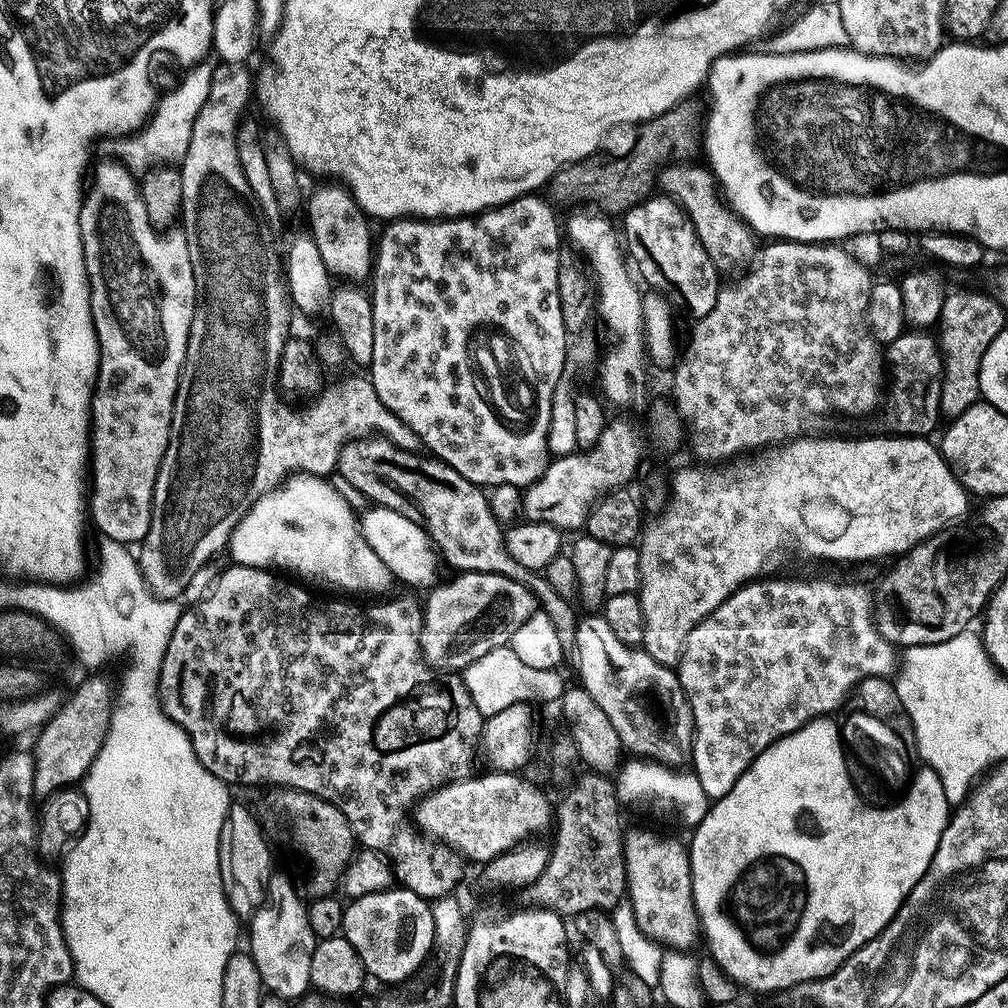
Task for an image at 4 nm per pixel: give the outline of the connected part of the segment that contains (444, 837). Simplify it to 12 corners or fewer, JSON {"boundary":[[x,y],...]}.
{"boundary":[[488,770],[424,797],[421,829],[487,862],[554,824],[524,774]]}

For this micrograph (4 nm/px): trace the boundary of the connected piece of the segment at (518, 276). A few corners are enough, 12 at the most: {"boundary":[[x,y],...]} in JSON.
{"boundary":[[553,205],[383,225],[370,379],[527,489],[570,333]]}

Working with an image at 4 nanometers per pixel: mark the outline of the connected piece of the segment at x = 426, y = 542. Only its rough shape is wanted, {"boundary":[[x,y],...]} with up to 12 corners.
{"boundary":[[389,508],[360,520],[399,583],[435,588],[442,556],[424,528]]}

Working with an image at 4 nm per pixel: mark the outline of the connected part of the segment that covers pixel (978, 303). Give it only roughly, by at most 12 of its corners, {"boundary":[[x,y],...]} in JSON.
{"boundary":[[949,291],[938,325],[940,411],[981,399],[982,354],[1005,326],[987,291]]}

